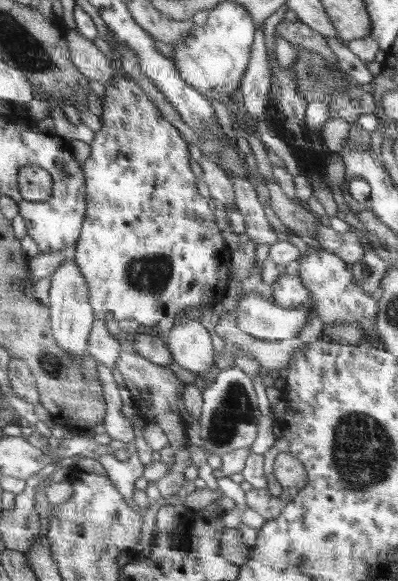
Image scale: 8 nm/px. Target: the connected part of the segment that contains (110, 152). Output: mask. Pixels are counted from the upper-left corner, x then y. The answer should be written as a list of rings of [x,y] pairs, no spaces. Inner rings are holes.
[[[117,73],[115,82],[108,86],[105,99],[104,126],[97,132],[96,140],[92,144],[92,154],[85,164],[85,173],[88,182],[88,216],[79,244],[76,247],[78,265],[82,266],[86,280],[89,280],[91,290],[91,303],[97,312],[97,317],[104,321],[135,320],[142,325],[157,327],[162,320],[179,318],[188,306],[208,306],[219,308],[221,300],[226,296],[229,285],[228,271],[231,267],[232,250],[227,248],[222,240],[220,228],[216,226],[214,212],[210,210],[208,202],[198,194],[196,190],[196,178],[190,170],[190,154],[186,142],[180,138],[178,130],[174,128],[174,122],[170,121],[161,108],[153,101],[152,97],[137,83],[136,80],[128,79],[126,75]]]

